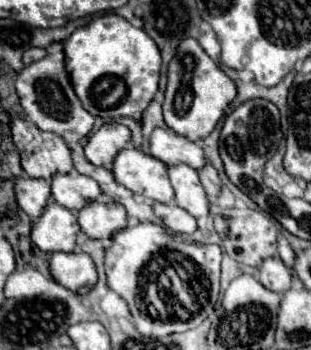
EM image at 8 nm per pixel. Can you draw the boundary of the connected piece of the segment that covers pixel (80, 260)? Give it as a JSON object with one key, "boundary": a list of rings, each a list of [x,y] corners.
{"boundary":[[[52,253],[50,273],[62,287],[74,293],[88,293],[96,285],[96,267],[86,253]]]}

